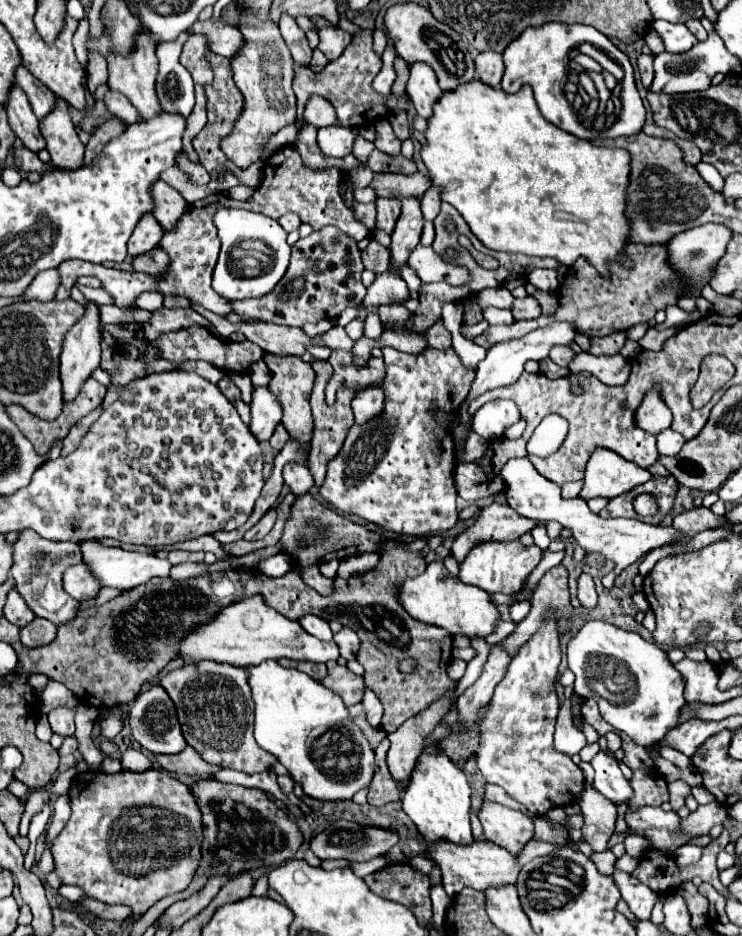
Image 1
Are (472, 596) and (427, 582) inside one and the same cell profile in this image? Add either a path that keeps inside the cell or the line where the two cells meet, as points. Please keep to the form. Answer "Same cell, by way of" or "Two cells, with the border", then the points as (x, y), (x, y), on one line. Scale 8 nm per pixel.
Same cell, by way of (431, 583)

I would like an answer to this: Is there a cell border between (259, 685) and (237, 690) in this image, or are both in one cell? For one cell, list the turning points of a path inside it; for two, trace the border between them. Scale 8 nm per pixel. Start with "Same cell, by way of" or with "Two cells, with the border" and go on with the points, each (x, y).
Two cells, with the border (245, 668), (248, 685), (250, 686), (255, 705), (254, 737), (262, 749), (269, 751), (272, 755), (275, 755), (275, 758), (278, 758), (278, 762)

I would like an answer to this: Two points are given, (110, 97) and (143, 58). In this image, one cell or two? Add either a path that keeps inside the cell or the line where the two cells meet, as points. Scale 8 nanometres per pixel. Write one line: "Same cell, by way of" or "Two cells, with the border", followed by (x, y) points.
Two cells, with the border (110, 91), (115, 91), (121, 93), (122, 95), (125, 95), (130, 100), (130, 103), (138, 110), (139, 116), (141, 117), (140, 121)

